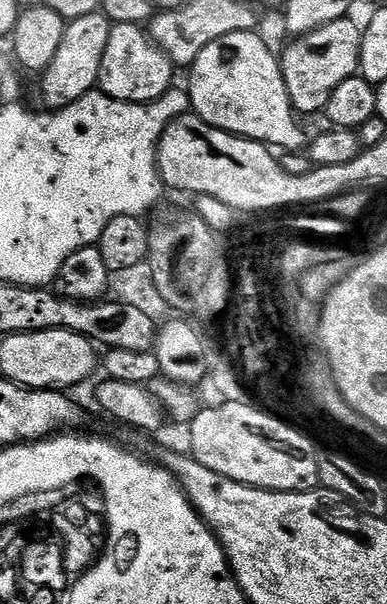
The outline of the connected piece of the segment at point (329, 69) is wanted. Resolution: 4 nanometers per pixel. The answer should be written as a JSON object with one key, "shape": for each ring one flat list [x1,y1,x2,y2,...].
{"shape":[[340,17,335,23,327,23,315,31,302,37,294,37,285,50,280,50,281,74,283,83,287,87,287,95,291,99,294,110,301,113,320,114,327,107,327,99,331,99,331,91,343,83,343,79,354,76,361,67,361,34,360,24,356,25,349,17]]}

